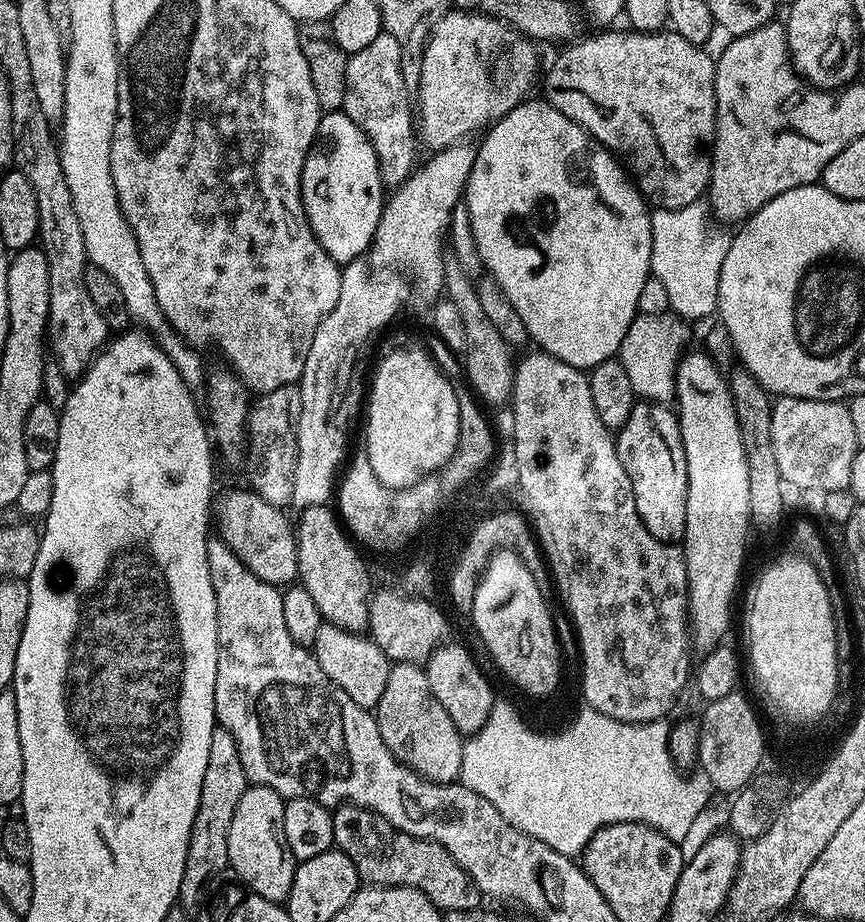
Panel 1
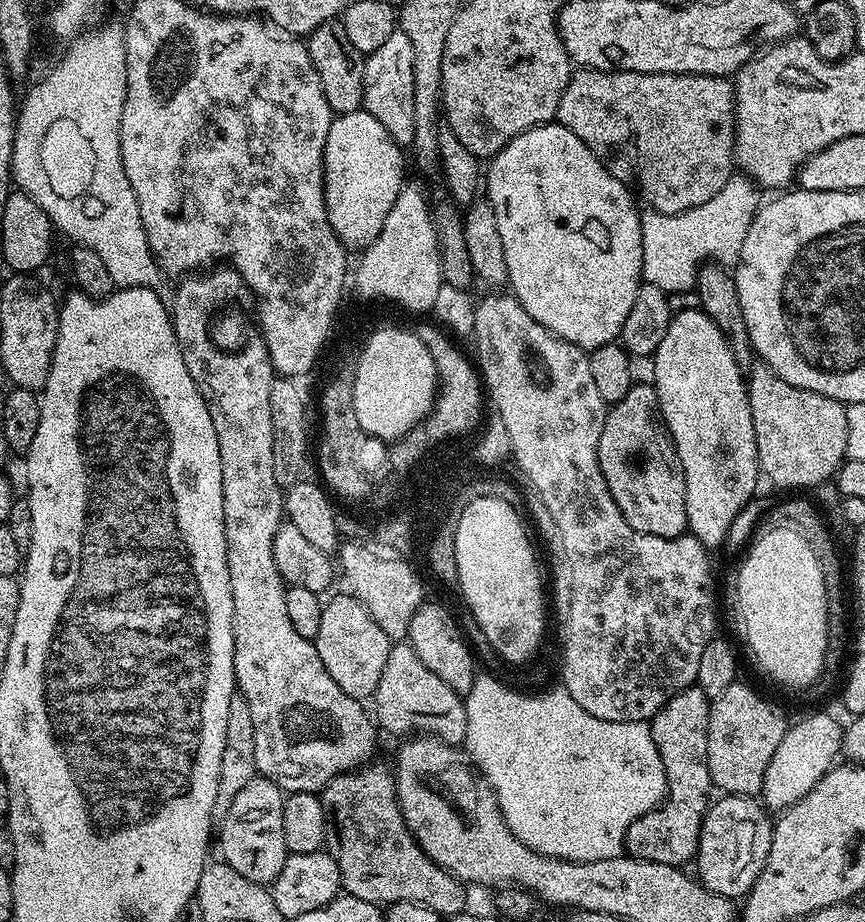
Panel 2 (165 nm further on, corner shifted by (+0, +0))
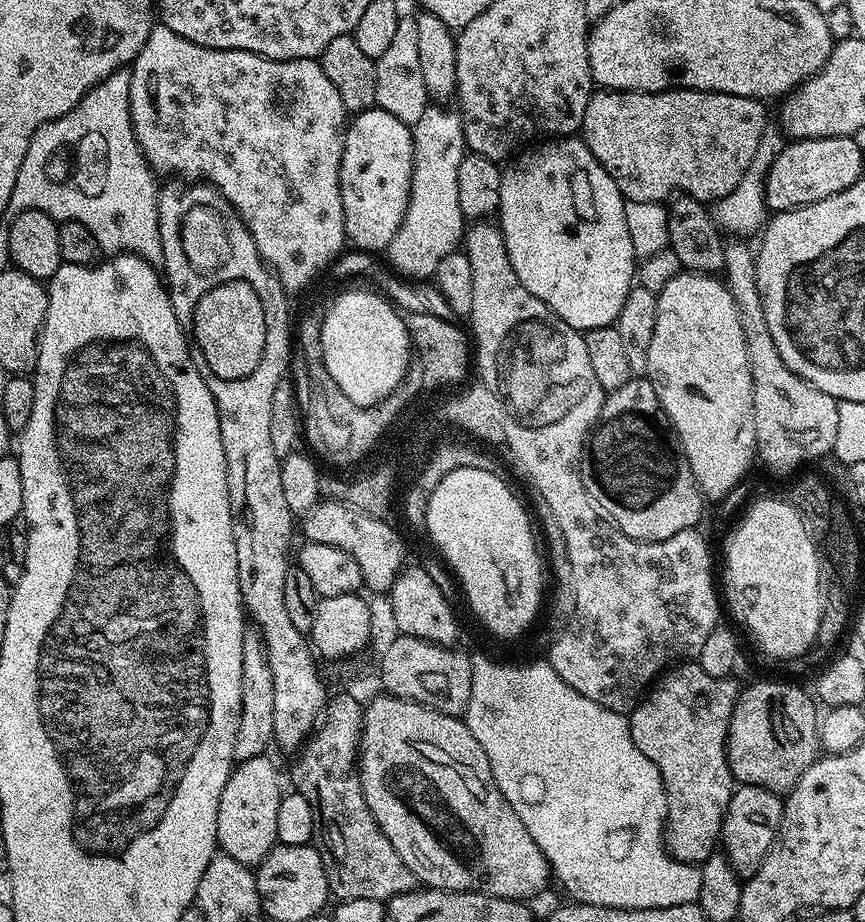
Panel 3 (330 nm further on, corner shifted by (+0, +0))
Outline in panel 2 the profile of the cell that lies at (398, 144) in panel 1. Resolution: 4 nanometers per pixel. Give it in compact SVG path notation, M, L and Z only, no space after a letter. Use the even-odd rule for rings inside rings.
M396 31L386 38L383 46L364 56L363 111L374 114L382 126L401 146L410 146L414 142L414 50L410 47L410 38L402 31Z

